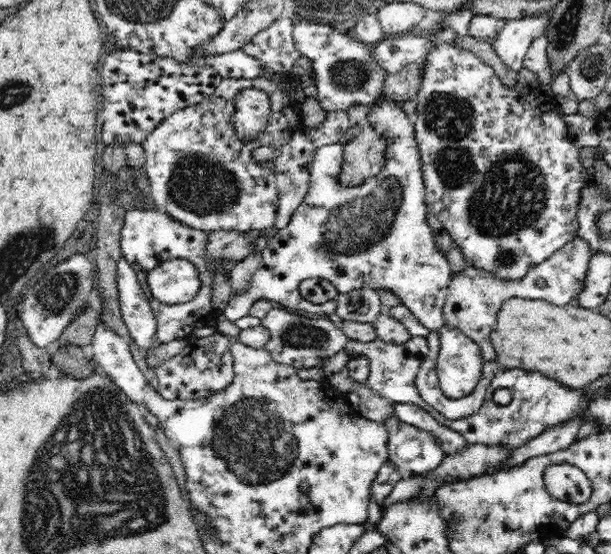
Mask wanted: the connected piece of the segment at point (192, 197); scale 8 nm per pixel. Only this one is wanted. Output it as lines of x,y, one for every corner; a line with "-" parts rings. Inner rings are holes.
274,78
222,79
215,91
192,106
183,108
167,116
143,143
145,151
144,170
148,175
151,196
155,207
159,211
169,214
178,223
196,231
206,233
212,231
240,231
248,230
269,231
275,226
279,211
279,188
275,182
273,170
260,167
254,163
252,152
260,146
284,147
292,136
302,130
301,103
293,102
281,90
281,85
-
246,88
262,90
270,99
270,114
264,132
248,143
238,142
237,130
234,129
232,116
236,108
236,94

